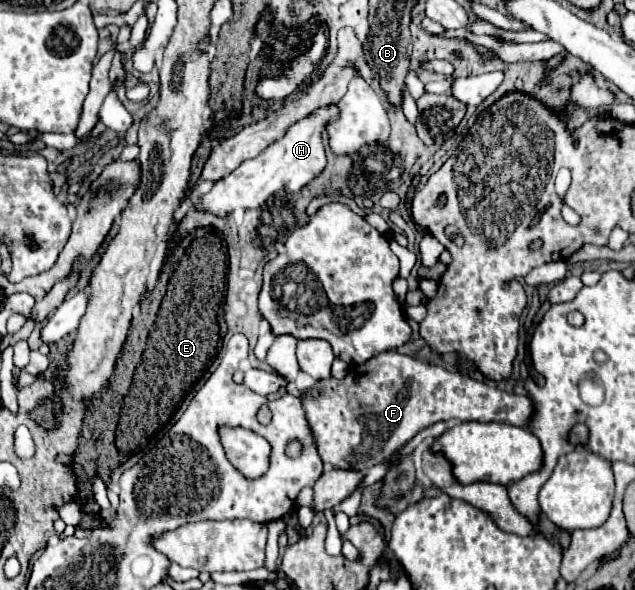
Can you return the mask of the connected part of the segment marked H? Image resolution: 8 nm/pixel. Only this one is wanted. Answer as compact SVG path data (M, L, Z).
M329 103L307 117L299 119L295 125L291 125L285 135L271 143L265 151L261 151L257 157L247 159L241 163L233 173L229 173L225 179L219 179L215 187L201 199L201 207L215 213L215 215L227 215L233 209L249 209L259 207L267 201L269 195L273 195L279 189L287 191L299 191L305 187L313 177L317 177L325 167L325 145L323 145L323 131L331 121L339 119L339 105Z

